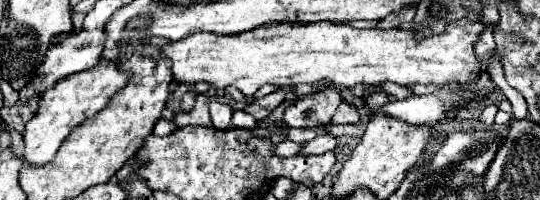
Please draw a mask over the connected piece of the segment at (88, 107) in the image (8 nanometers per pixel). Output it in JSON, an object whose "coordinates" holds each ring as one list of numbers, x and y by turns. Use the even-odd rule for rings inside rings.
{"coordinates":[[103,60,87,70,87,72,77,72,61,82,57,82,55,88,47,90,45,94,41,94,41,106,37,110,37,114,25,124,25,132,23,132,23,140,25,140,25,158,31,164,45,164,51,162,53,156,57,154,63,138,69,136,71,128,81,124,85,118,97,114,99,110,103,110,107,106,107,102,111,100,111,96,121,90,129,80,129,74,125,70,121,70,117,66,117,62,111,60]]}

